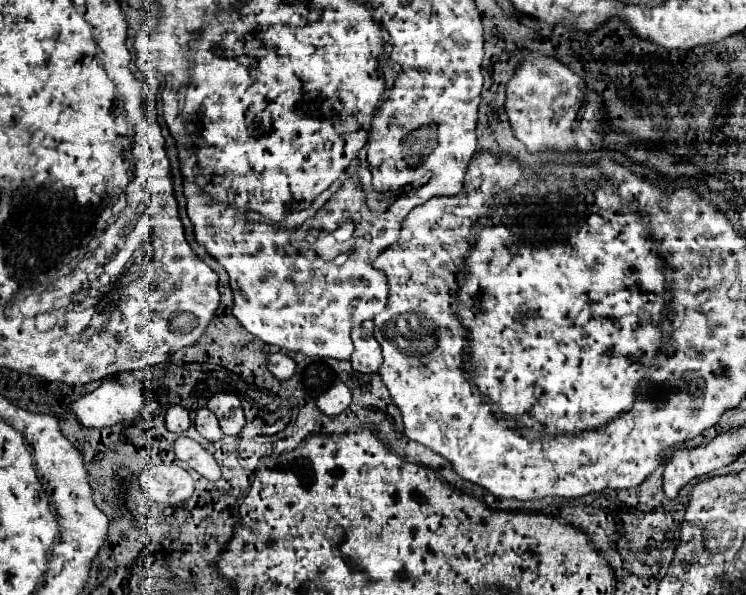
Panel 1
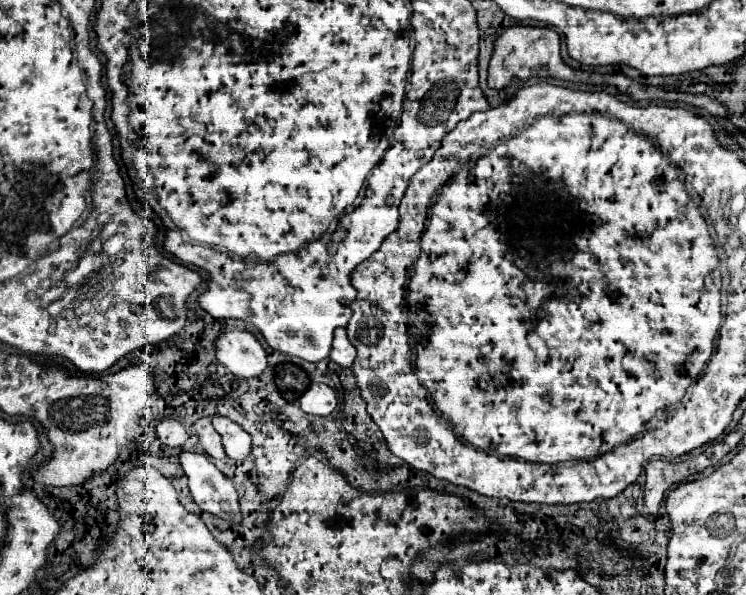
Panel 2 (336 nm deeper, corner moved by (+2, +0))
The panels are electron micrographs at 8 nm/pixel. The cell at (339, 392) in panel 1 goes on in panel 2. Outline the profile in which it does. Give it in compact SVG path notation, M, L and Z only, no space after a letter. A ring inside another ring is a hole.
M311 384L301 396L301 410L313 416L329 416L337 406L335 390L327 384Z

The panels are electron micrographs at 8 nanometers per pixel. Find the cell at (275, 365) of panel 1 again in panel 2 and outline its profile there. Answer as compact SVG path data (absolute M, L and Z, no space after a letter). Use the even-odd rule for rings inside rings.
M231 328L219 336L217 360L241 378L259 376L267 368L267 352L251 332L241 328Z

